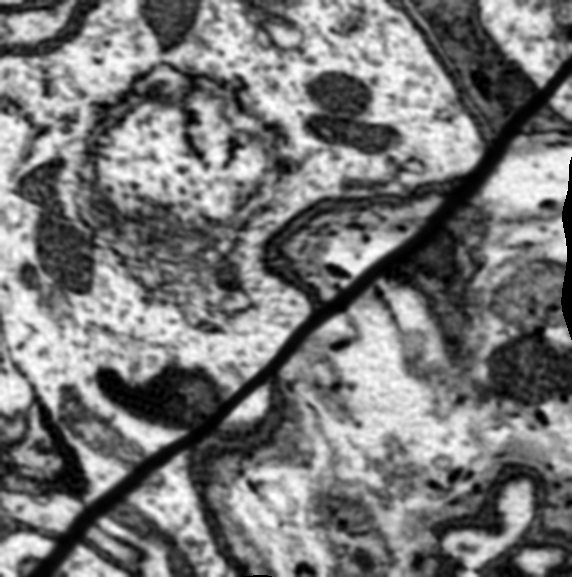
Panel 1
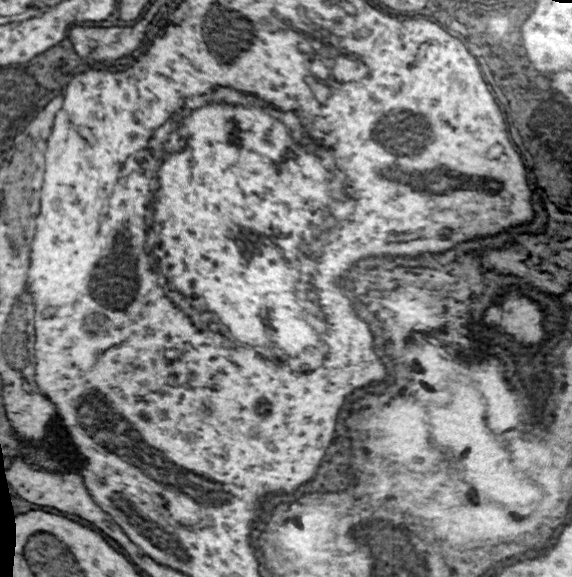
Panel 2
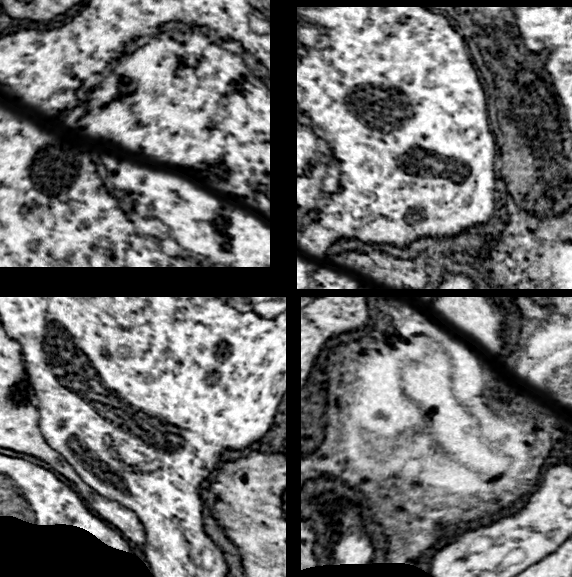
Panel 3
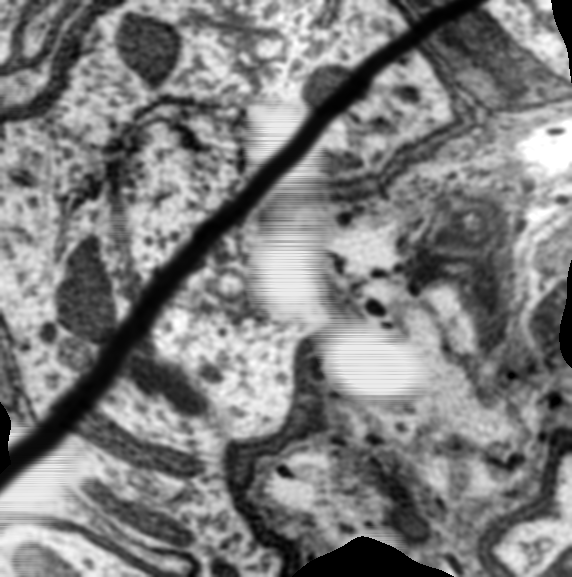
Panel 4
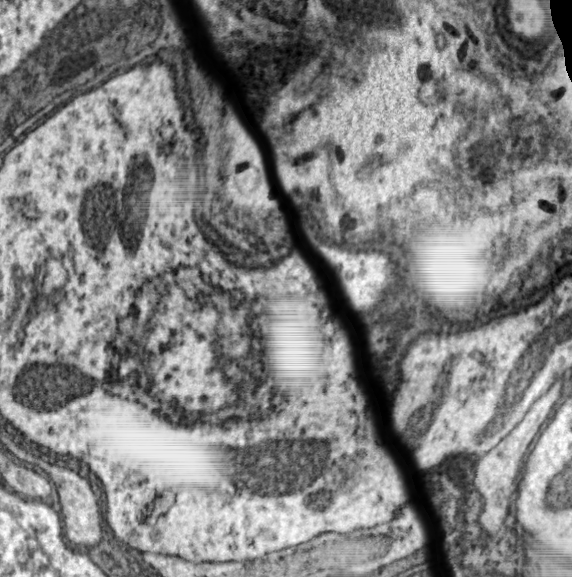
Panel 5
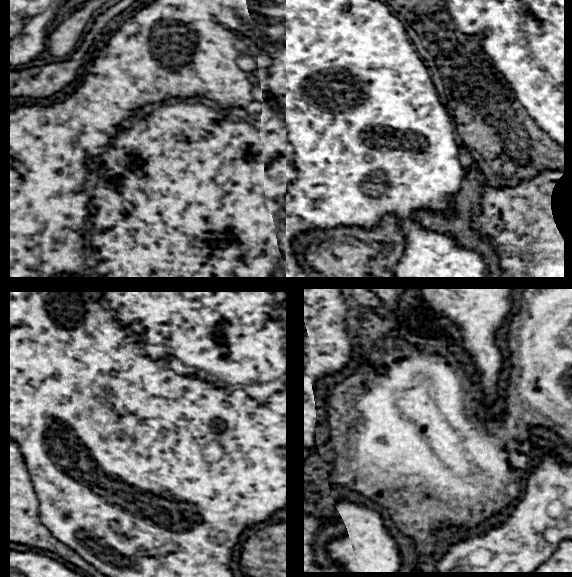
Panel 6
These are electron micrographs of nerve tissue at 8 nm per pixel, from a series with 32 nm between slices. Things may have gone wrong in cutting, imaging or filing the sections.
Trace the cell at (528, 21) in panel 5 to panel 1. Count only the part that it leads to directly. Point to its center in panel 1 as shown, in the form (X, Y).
(462, 551)

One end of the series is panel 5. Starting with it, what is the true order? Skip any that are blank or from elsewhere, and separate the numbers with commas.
5, 1, 4, 2, 3, 6

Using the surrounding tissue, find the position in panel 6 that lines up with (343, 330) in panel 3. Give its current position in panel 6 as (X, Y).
(324, 364)

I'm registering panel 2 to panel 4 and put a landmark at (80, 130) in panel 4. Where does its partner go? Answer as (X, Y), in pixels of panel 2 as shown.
(150, 99)

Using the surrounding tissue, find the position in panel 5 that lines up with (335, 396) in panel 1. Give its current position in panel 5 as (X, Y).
(389, 152)

